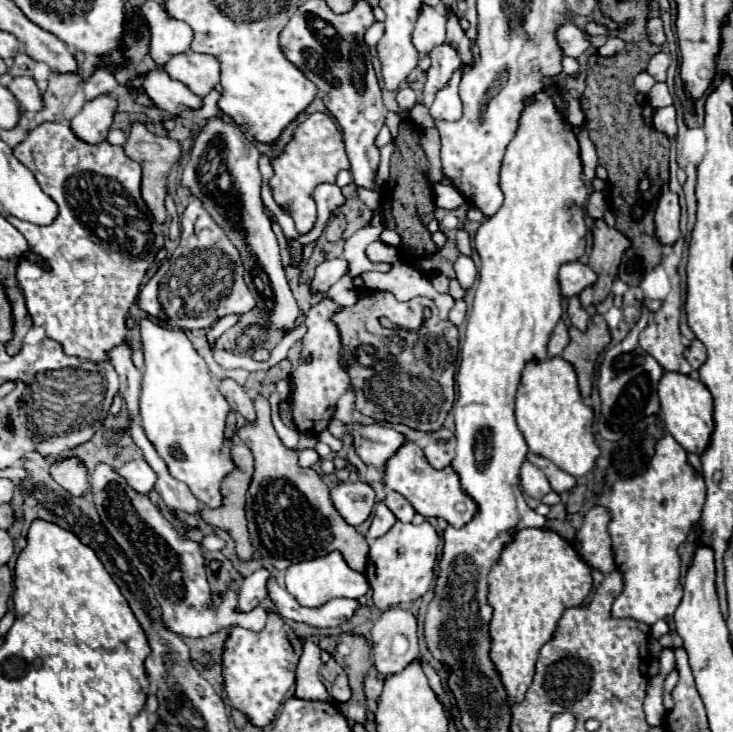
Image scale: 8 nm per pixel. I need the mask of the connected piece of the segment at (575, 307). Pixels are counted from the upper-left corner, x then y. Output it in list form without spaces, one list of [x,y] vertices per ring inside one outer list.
[[[572,296],[572,298],[570,298],[570,304],[568,304],[568,316],[570,316],[572,326],[580,328],[582,332],[586,330],[586,324],[588,324],[588,318],[590,318],[590,316],[588,316],[588,312],[582,308],[578,296]]]

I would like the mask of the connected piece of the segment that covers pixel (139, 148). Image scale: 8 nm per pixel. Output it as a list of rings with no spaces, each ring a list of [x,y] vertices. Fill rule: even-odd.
[[[136,122],[132,126],[132,132],[124,144],[124,152],[128,158],[136,160],[142,166],[142,200],[150,208],[154,220],[158,224],[166,222],[166,208],[164,208],[164,194],[166,194],[166,178],[170,168],[180,160],[180,144],[178,140],[172,140],[168,136],[156,136],[146,130],[144,124]]]

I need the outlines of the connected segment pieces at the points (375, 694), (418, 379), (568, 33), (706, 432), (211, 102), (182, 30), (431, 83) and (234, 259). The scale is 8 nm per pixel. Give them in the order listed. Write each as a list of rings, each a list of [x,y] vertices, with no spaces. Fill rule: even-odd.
[[[366,674],[364,678],[364,694],[366,694],[366,700],[370,702],[378,702],[380,694],[382,694],[382,688],[384,688],[384,680],[380,676],[370,676]]]
[[[362,292],[356,306],[344,308],[332,318],[340,328],[342,362],[350,372],[352,386],[356,388],[356,408],[364,416],[370,416],[374,420],[386,420],[392,424],[404,424],[422,432],[434,432],[442,428],[454,402],[458,330],[450,322],[442,322],[436,316],[436,308],[430,300],[426,300],[426,306],[432,310],[432,316],[424,320],[416,332],[402,328],[388,330],[380,324],[380,316],[388,316],[388,292]],[[392,362],[394,366],[388,366]],[[362,364],[366,364],[368,368],[364,368]],[[372,380],[376,380],[376,384],[382,388],[366,392],[368,386],[372,386]],[[390,396],[394,396],[396,402],[394,414],[382,408],[382,404]]]
[[[564,24],[558,28],[556,32],[558,40],[560,40],[560,48],[564,48],[564,54],[566,56],[574,56],[578,58],[582,52],[586,52],[592,44],[590,44],[590,36],[580,30],[578,26],[574,24]]]
[[[664,372],[658,382],[658,398],[660,398],[660,418],[664,420],[668,432],[676,438],[676,442],[694,454],[700,454],[708,442],[714,428],[712,420],[712,394],[710,390],[696,378],[680,372]]]
[[[212,90],[208,92],[204,98],[202,98],[202,106],[196,108],[196,110],[184,110],[180,114],[180,118],[188,118],[188,120],[208,120],[212,116],[218,114],[218,108],[216,108],[216,100],[220,98],[220,92],[218,90]]]
[[[144,2],[140,10],[150,28],[150,56],[156,66],[164,66],[180,52],[190,52],[192,28],[186,22],[170,18],[158,2]]]
[[[442,44],[442,46],[436,46],[432,52],[430,52],[430,60],[432,60],[432,66],[430,70],[426,72],[428,74],[428,80],[426,80],[426,88],[424,88],[424,98],[422,98],[422,104],[428,106],[432,104],[434,100],[434,94],[442,88],[448,86],[454,70],[462,64],[460,56],[456,54],[456,50],[450,46],[450,44]]]
[[[190,196],[190,204],[182,214],[182,236],[180,244],[174,250],[174,258],[162,264],[156,274],[148,280],[148,284],[140,292],[140,308],[150,316],[160,318],[162,322],[170,322],[172,328],[188,328],[188,330],[206,330],[216,320],[226,314],[244,314],[256,306],[256,300],[250,288],[244,282],[242,256],[226,232],[212,220],[212,216],[204,210],[200,198]]]

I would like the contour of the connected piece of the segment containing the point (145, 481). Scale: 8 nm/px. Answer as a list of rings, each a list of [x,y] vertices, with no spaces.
[[[144,458],[126,462],[126,464],[124,464],[122,468],[118,468],[116,472],[128,482],[130,488],[134,488],[134,490],[140,492],[140,494],[148,494],[148,492],[154,488],[156,474],[152,472],[152,468],[148,466],[148,462],[146,462]]]

